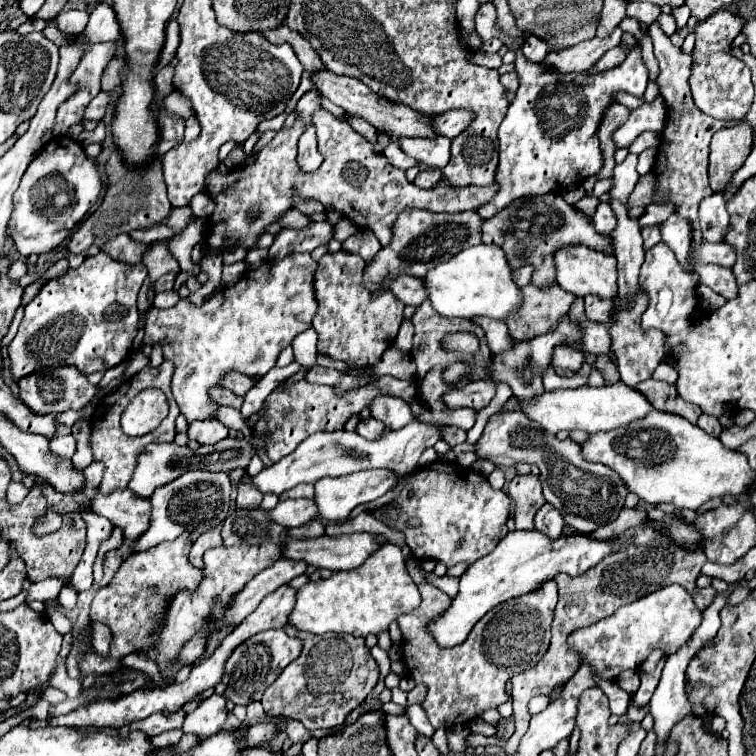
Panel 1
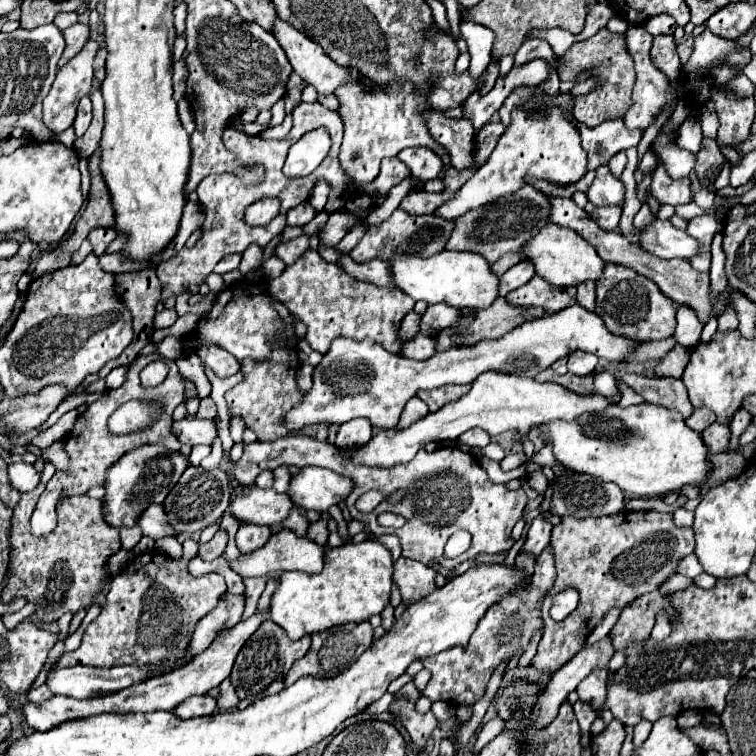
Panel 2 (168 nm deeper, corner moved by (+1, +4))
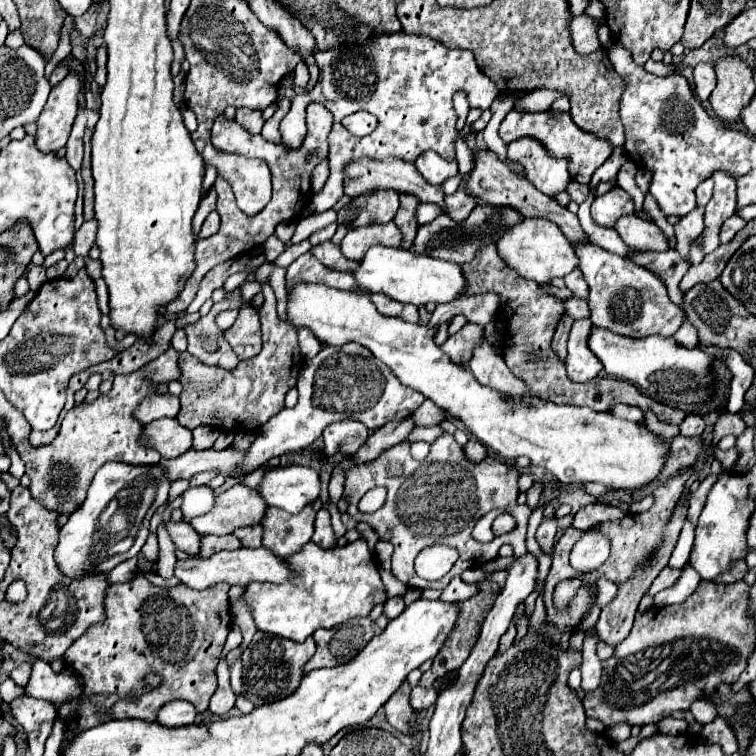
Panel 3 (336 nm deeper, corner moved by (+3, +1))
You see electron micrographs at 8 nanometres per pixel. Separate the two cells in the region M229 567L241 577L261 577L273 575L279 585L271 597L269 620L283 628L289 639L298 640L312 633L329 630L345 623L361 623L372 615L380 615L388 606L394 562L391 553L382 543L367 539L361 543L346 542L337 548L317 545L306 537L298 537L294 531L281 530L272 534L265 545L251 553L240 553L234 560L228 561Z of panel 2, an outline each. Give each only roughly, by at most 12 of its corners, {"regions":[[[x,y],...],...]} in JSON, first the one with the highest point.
{"regions":[[[294,531],[228,561],[241,577],[320,573],[327,547]],[[326,548],[320,573],[282,572],[269,620],[289,639],[388,606],[391,553]]]}

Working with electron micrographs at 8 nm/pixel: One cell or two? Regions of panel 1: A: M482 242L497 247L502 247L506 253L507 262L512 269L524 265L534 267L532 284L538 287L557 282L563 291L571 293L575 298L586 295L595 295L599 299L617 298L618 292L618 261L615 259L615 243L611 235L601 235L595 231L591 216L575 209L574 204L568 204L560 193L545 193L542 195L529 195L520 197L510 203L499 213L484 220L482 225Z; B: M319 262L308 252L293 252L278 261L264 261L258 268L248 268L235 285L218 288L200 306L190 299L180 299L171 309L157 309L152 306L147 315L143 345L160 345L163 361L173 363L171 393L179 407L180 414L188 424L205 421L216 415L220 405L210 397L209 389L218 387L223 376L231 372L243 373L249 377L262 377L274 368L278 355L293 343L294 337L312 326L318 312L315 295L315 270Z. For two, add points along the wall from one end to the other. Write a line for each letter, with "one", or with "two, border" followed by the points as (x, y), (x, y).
A: two, border (612, 254), (596, 250), (583, 243), (559, 248), (553, 255), (556, 268), (554, 280)
B: one

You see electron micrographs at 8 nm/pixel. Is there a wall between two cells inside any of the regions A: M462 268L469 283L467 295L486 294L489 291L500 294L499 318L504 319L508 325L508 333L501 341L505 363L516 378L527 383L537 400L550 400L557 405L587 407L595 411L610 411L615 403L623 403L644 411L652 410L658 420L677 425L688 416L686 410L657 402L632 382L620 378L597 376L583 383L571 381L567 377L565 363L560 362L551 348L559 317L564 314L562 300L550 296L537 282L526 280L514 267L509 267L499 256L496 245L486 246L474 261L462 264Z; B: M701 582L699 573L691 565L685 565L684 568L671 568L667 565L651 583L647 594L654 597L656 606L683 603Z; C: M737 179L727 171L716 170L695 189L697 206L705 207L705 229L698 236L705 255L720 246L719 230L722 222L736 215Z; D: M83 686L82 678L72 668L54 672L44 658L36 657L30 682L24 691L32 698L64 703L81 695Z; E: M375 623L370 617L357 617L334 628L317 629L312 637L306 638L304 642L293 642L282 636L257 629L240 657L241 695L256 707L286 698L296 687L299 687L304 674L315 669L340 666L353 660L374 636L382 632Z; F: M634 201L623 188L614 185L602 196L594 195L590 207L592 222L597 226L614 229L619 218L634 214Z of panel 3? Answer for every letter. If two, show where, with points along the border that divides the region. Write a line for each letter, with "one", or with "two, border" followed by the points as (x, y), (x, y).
A: one
B: two, border (684, 568), (680, 576), (672, 584), (661, 589), (653, 596)
C: two, border (711, 177), (713, 188), (706, 207)
D: one
E: two, border (312, 636), (315, 650), (314, 654), (302, 668), (303, 675)
F: one

